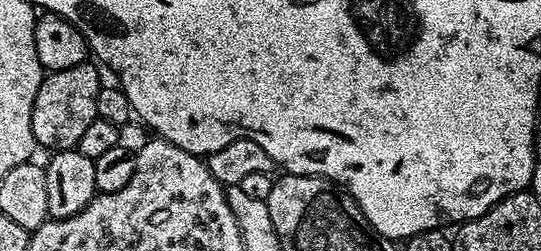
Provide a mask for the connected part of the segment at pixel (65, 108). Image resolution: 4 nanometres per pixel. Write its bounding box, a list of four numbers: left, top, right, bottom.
[32,63,102,151]

